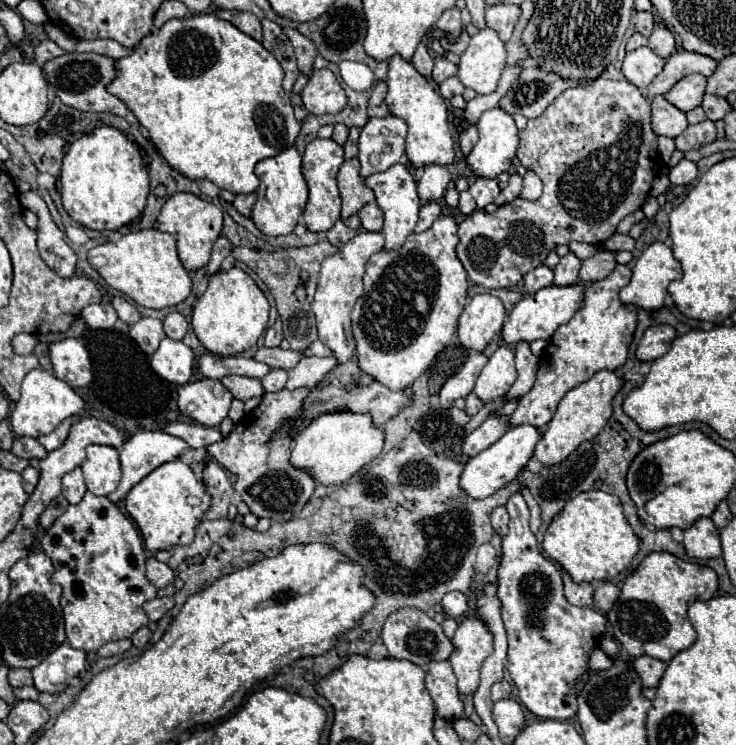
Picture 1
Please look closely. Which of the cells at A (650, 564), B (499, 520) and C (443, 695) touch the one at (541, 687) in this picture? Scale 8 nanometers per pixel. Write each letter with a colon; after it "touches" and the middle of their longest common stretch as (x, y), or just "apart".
A: touches (606, 622)
B: touches (508, 520)
C: apart

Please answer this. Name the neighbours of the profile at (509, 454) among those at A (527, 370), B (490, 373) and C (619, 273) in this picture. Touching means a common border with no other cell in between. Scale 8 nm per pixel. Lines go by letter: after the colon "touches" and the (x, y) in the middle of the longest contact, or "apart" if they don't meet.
A: apart
B: apart
C: touches (527, 424)

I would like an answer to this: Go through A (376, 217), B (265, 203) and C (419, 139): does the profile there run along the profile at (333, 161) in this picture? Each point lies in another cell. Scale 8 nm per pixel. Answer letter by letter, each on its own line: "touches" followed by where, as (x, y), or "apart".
A: apart
B: touches (307, 186)
C: apart

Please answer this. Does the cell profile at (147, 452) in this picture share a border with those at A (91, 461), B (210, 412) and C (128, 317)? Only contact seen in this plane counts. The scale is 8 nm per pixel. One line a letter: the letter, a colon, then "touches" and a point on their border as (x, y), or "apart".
A: touches (120, 472)
B: apart
C: apart

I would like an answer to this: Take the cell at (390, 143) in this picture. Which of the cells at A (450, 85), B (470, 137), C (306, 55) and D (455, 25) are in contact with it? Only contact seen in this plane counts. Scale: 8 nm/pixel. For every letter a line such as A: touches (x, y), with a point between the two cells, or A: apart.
A: apart
B: apart
C: apart
D: apart

